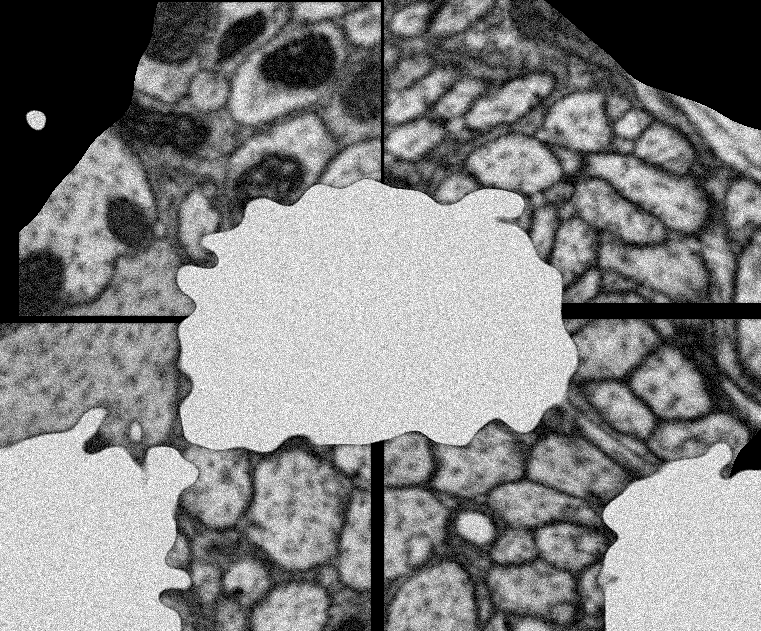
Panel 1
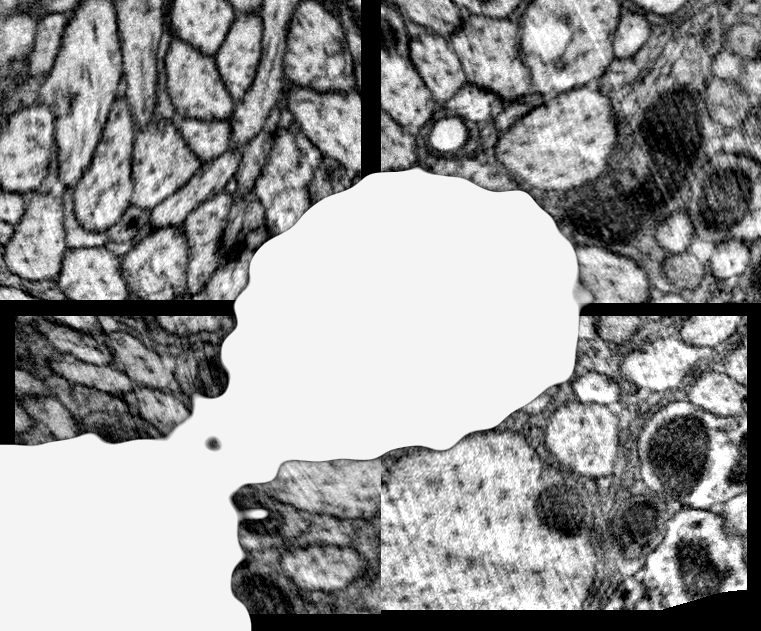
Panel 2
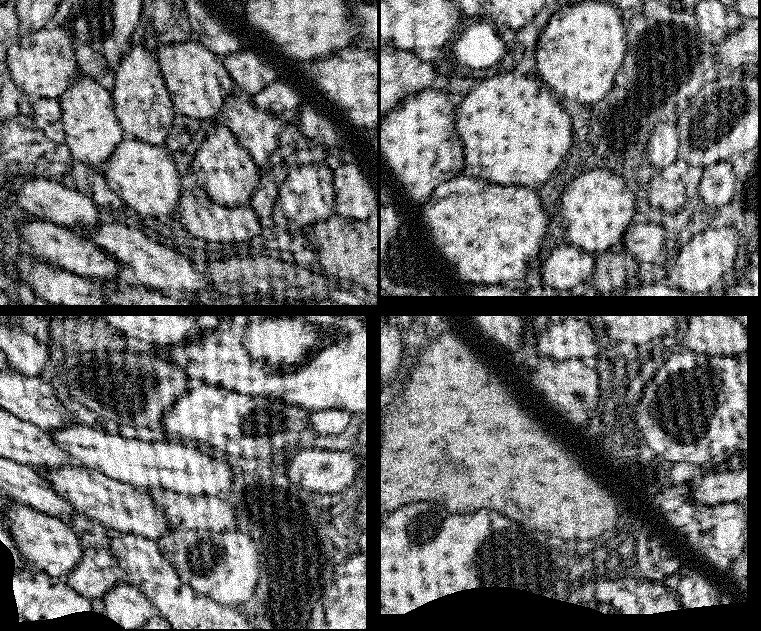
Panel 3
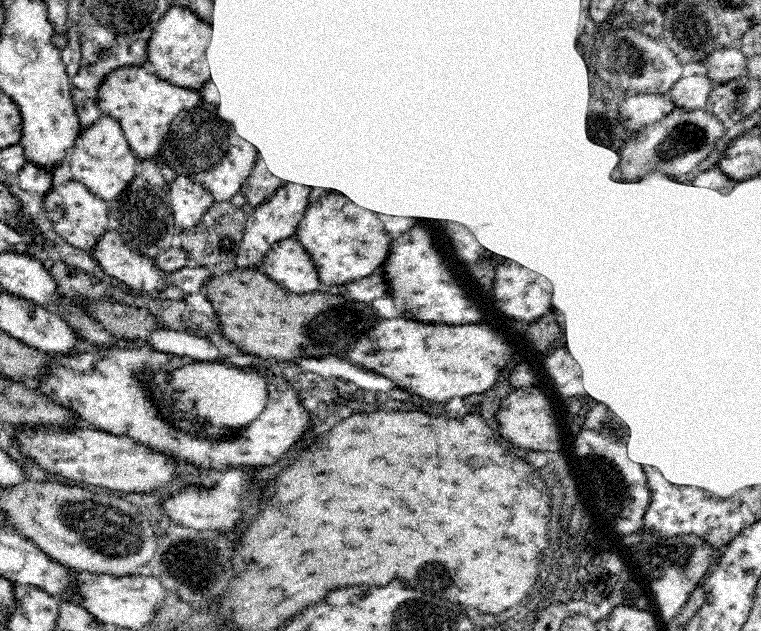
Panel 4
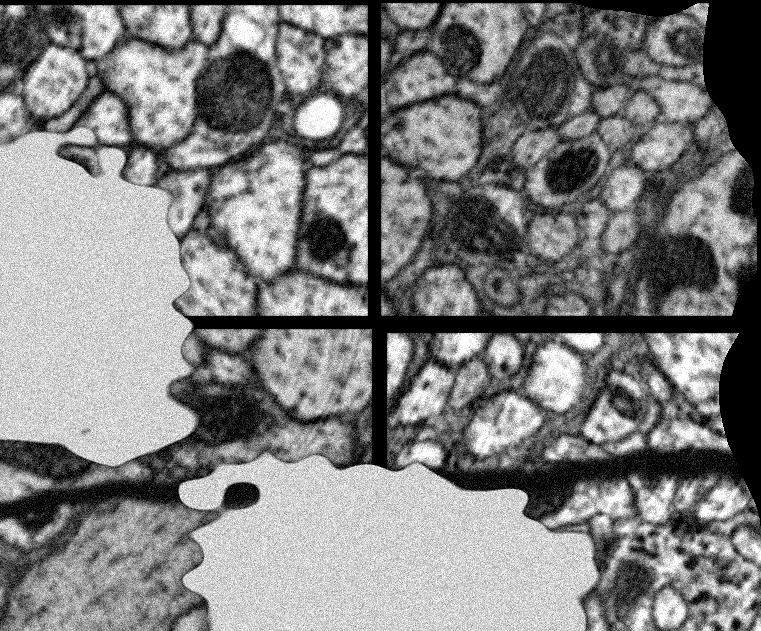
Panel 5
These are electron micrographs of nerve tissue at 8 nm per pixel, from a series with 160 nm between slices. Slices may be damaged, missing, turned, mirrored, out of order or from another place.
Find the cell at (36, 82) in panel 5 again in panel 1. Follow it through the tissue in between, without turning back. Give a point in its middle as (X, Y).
(604, 349)

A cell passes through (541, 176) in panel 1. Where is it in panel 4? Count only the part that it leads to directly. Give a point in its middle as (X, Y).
(79, 217)

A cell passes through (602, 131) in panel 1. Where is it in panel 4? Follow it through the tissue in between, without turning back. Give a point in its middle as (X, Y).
(24, 64)

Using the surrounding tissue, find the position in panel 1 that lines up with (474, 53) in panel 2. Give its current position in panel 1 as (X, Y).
(569, 583)

